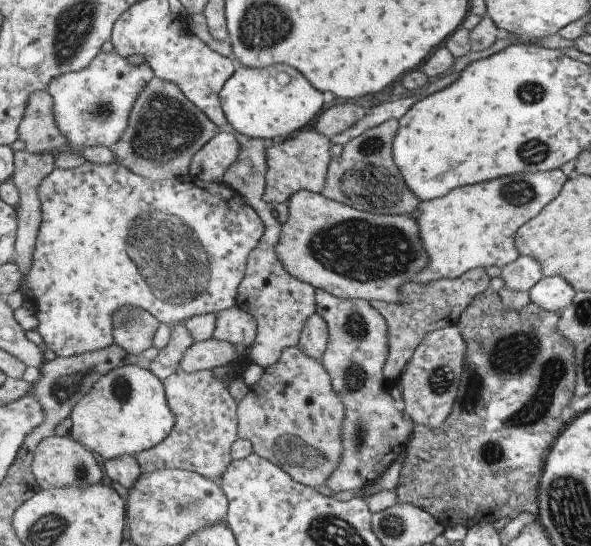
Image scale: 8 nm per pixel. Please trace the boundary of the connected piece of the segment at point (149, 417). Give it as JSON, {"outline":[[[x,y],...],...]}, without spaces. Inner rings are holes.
{"outline":[[[137,363],[114,368],[103,375],[83,400],[75,406],[70,419],[73,421],[73,428],[69,434],[84,443],[101,460],[114,459],[121,455],[133,455],[136,458],[136,454],[152,449],[163,442],[176,426],[176,415],[169,406],[164,381],[150,368],[141,368]]]}

